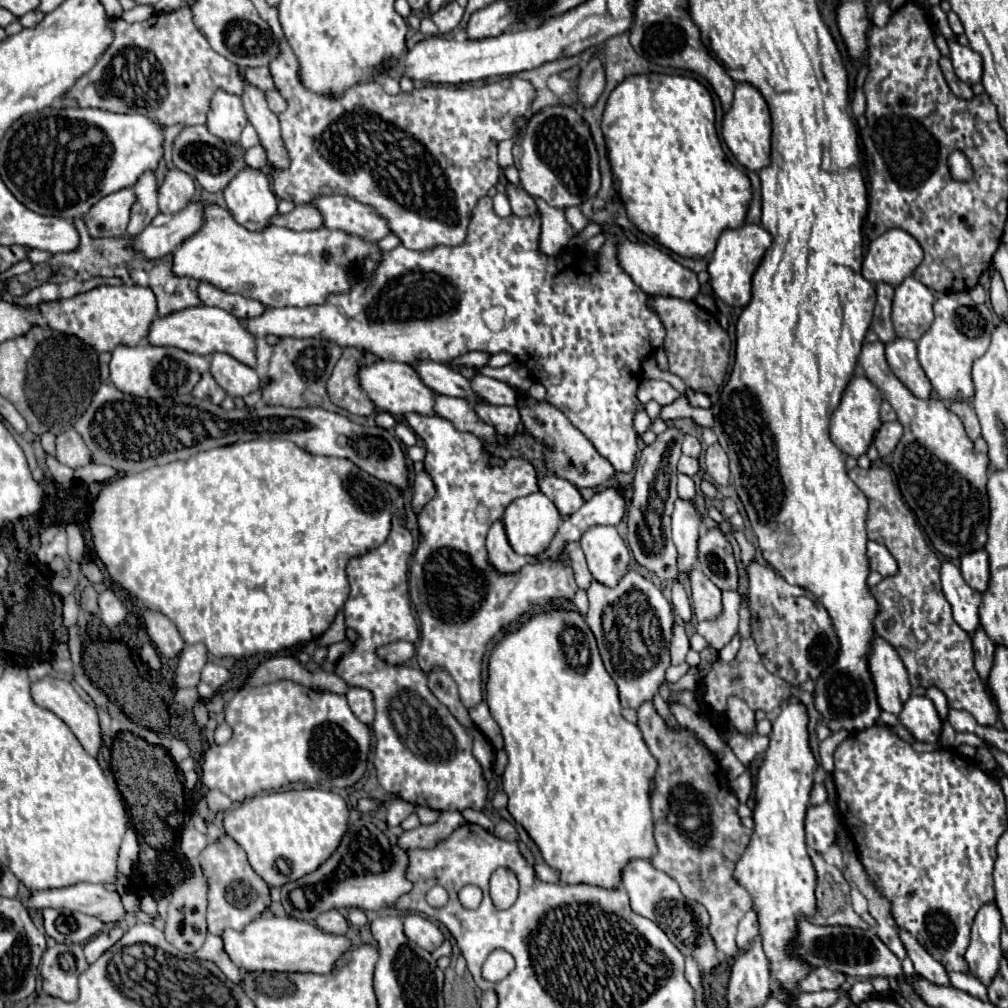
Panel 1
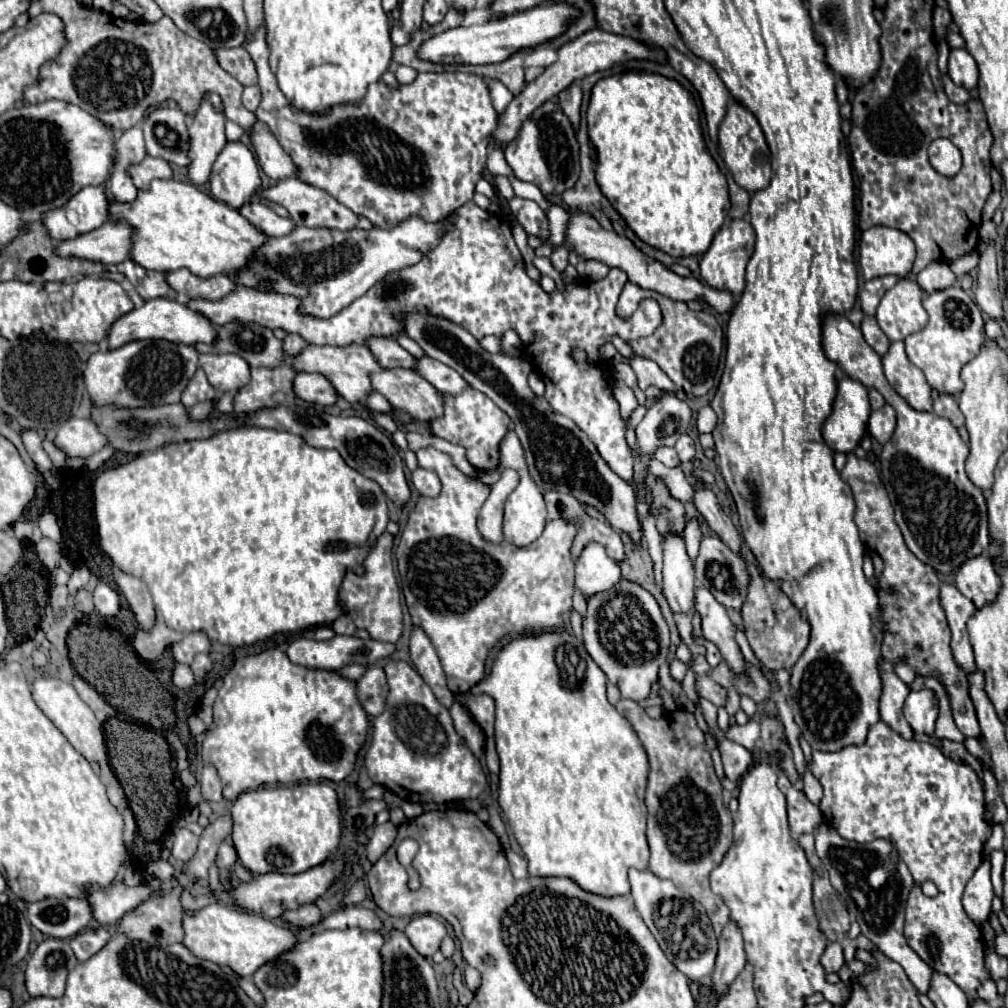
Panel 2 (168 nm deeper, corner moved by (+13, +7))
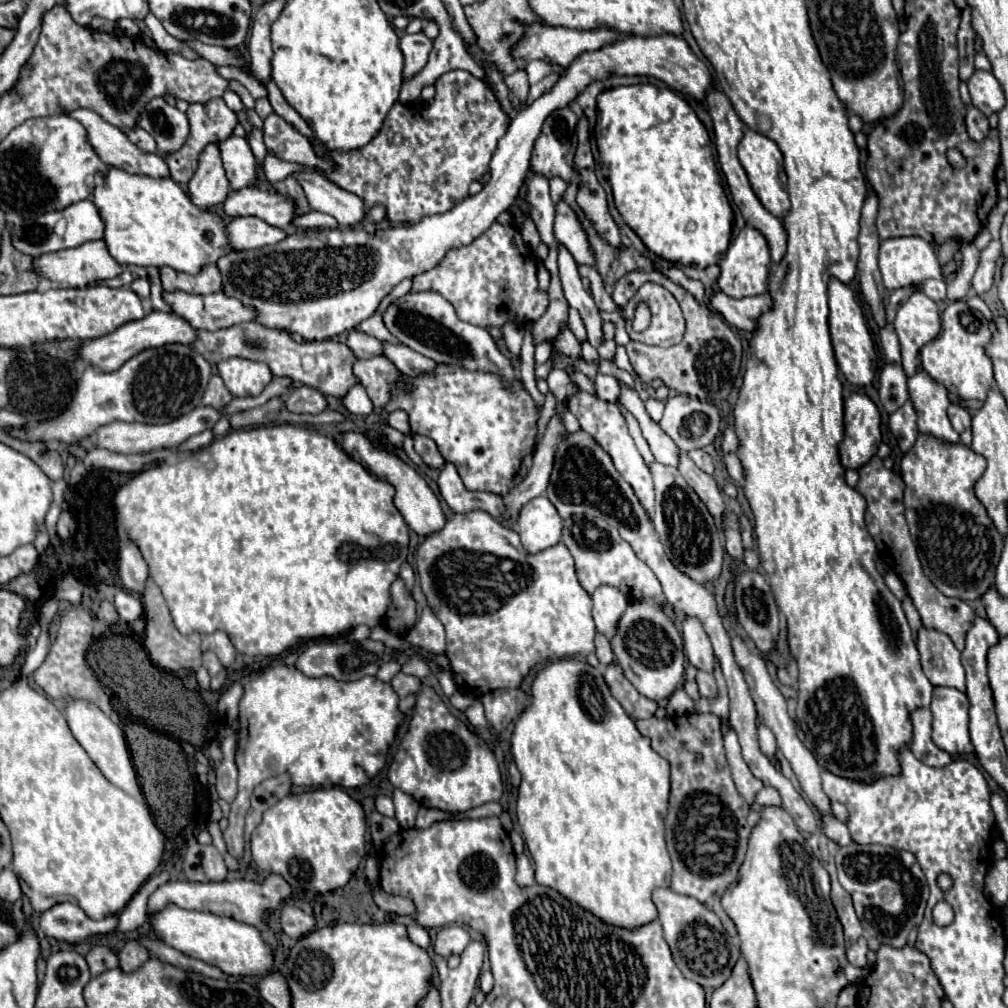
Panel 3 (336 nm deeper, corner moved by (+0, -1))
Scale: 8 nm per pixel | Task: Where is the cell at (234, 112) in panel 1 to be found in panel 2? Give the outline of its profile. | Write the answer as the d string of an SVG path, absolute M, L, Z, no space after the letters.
M203 101L199 111L195 113L189 125L191 147L191 163L189 163L189 179L193 185L203 185L209 181L211 167L219 155L219 151L227 145L225 139L225 115L213 109L209 101Z

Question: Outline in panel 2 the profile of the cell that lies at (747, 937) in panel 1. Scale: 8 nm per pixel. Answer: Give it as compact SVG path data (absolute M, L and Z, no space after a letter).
M729 921L723 933L719 935L719 953L715 971L711 975L711 989L723 997L729 991L729 985L745 967L745 951L743 951L743 937L739 935L739 927Z

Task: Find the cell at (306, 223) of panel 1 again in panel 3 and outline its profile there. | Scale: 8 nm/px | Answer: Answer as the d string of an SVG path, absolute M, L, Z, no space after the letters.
M234 217L228 223L228 237L232 249L256 249L266 245L276 245L278 241L286 239L288 233L264 223L258 217Z

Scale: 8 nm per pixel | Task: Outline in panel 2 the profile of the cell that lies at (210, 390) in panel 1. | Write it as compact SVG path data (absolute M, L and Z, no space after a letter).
M199 367L197 373L193 375L193 379L189 381L187 389L183 391L183 397L181 397L181 403L185 407L193 407L195 403L201 403L201 401L213 401L217 397L215 389L211 387L211 383L207 381L207 375L205 371Z

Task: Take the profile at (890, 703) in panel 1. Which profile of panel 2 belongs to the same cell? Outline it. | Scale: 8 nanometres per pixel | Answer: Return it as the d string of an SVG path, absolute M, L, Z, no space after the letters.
M883 661L881 663L881 675L883 675L883 693L881 693L881 719L903 739L913 739L911 725L903 717L903 703L909 695L909 687L895 675L893 665Z

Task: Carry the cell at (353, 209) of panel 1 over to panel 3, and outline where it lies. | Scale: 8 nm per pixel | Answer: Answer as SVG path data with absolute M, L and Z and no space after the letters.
M248 187L244 191L230 191L224 203L224 213L230 217L254 215L266 223L286 229L296 213L296 203L288 195L276 191L262 191L258 187Z

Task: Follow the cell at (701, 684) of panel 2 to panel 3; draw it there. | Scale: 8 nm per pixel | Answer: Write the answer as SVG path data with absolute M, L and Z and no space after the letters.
M698 671L696 683L698 683L698 687L700 687L700 695L702 695L702 697L714 699L714 697L718 695L718 687L716 687L716 681L714 681L714 675L712 675L712 673Z

